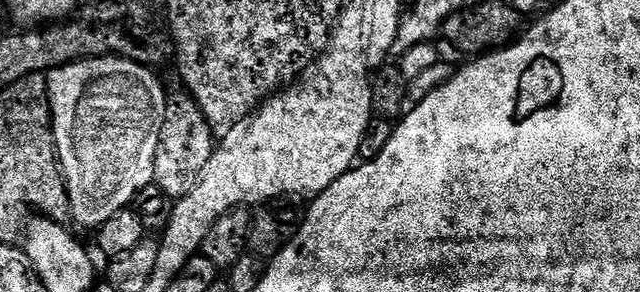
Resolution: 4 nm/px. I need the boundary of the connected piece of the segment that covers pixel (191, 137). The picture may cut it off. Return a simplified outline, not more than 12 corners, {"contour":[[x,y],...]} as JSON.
{"contour":[[186,91],[167,98],[154,184],[189,195],[217,144]]}

